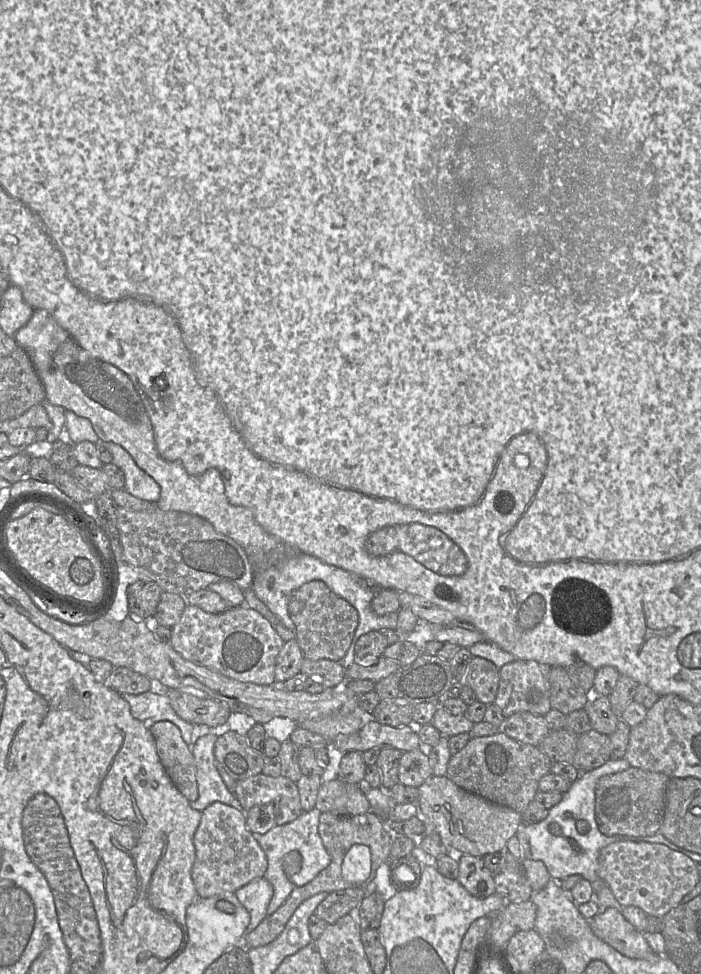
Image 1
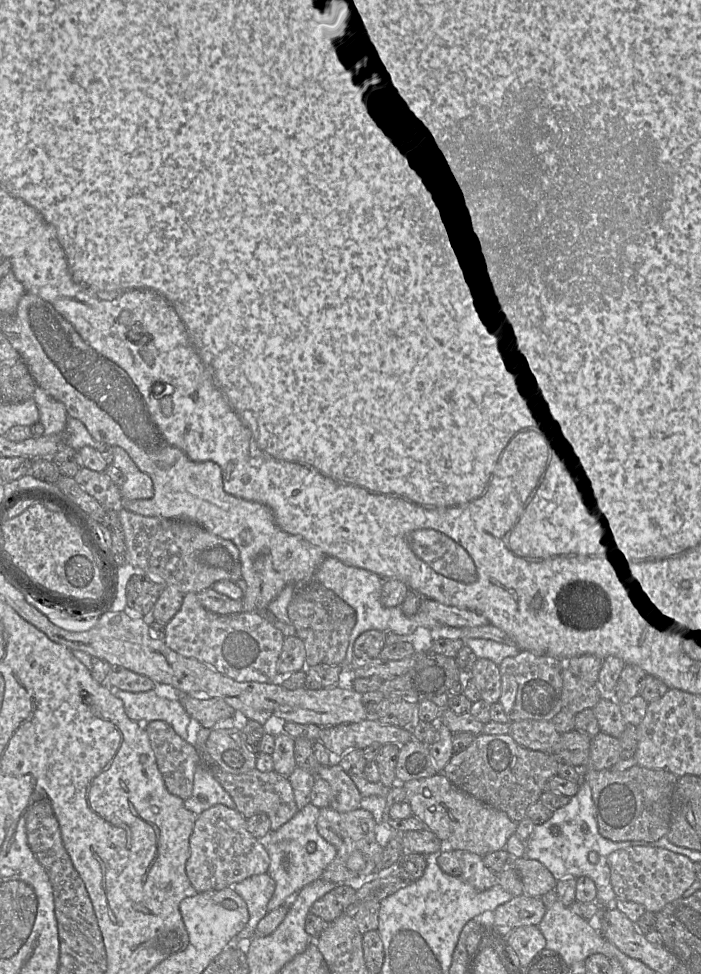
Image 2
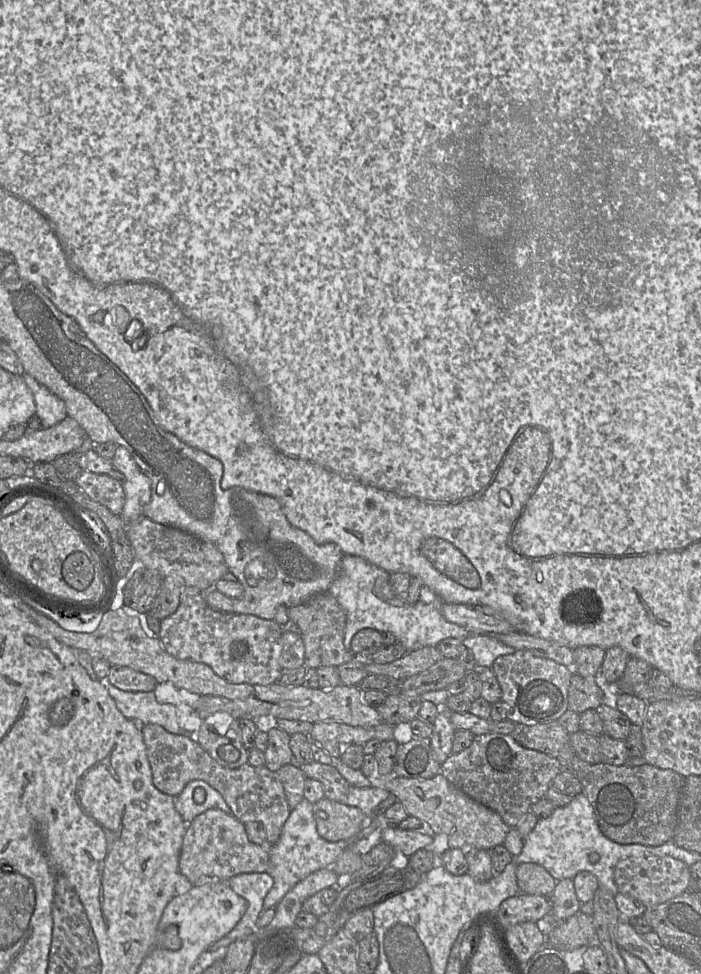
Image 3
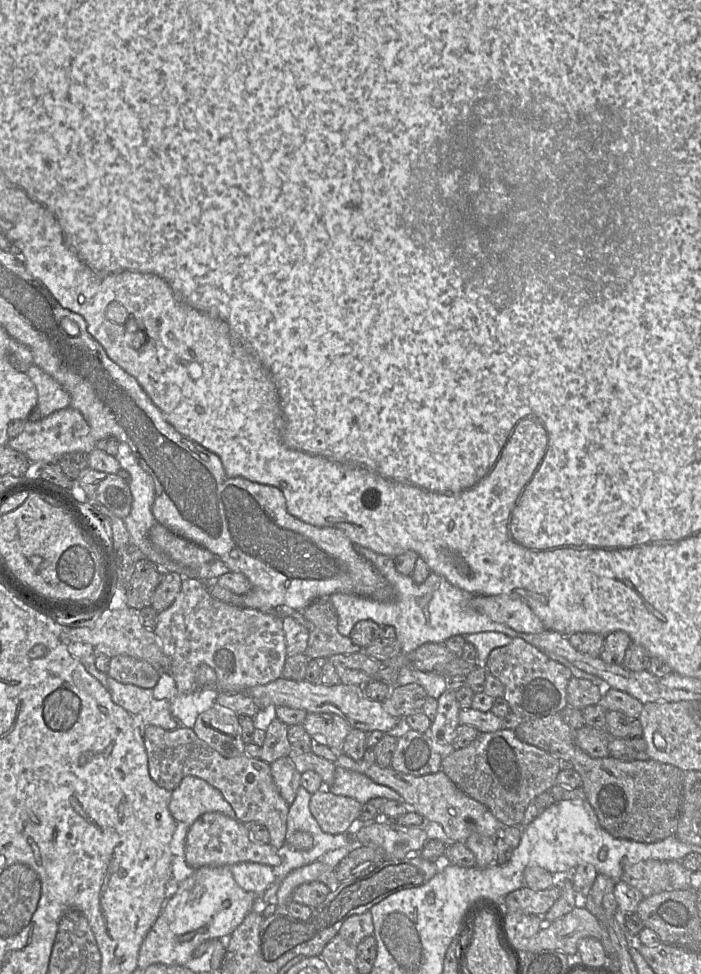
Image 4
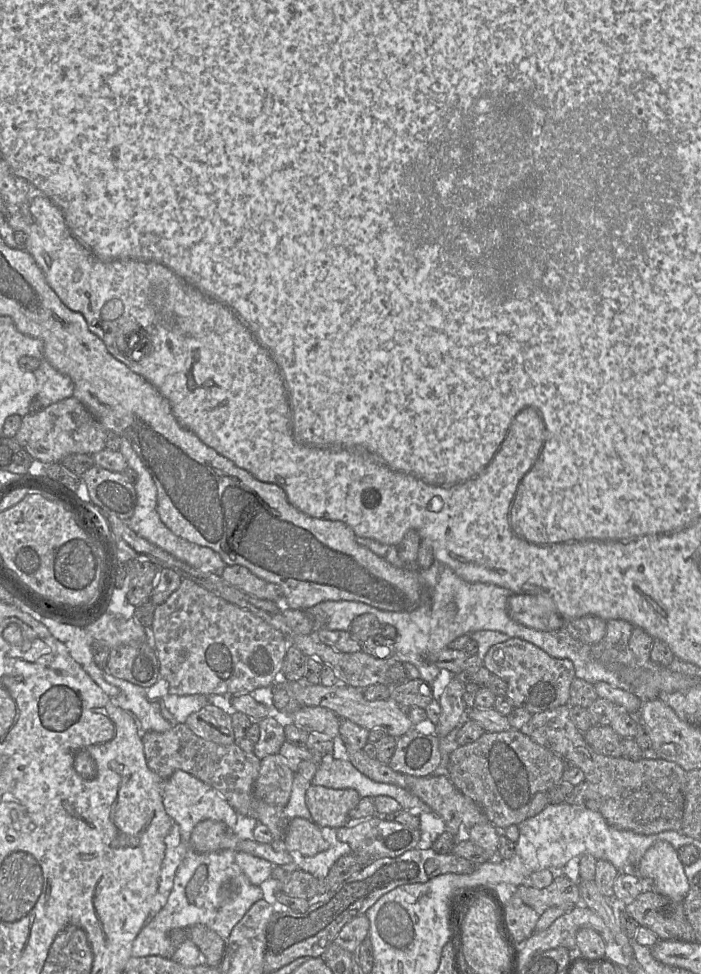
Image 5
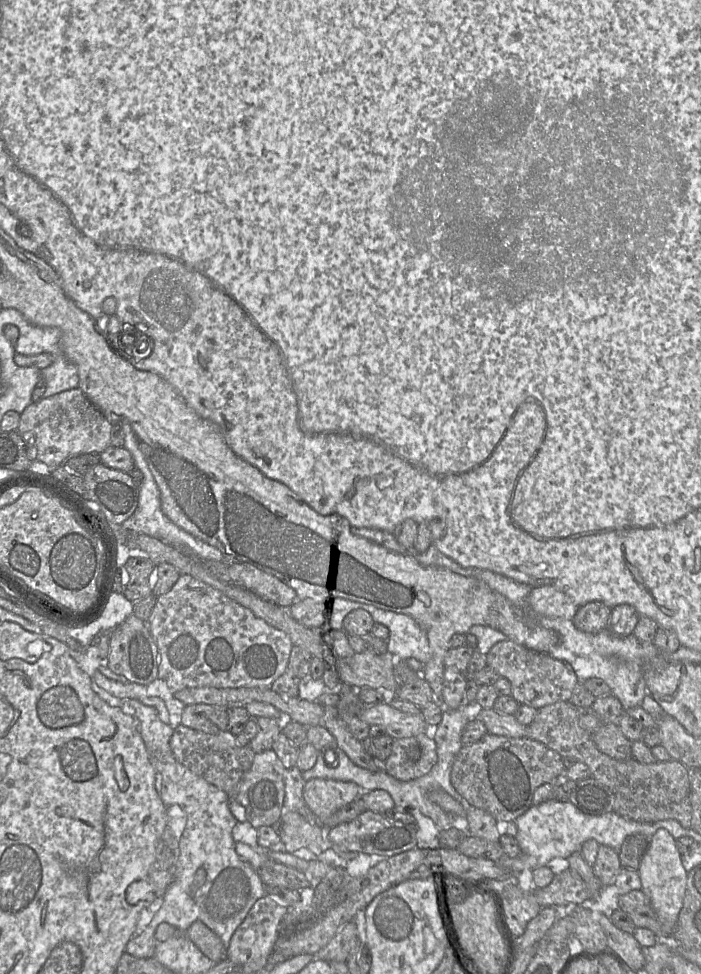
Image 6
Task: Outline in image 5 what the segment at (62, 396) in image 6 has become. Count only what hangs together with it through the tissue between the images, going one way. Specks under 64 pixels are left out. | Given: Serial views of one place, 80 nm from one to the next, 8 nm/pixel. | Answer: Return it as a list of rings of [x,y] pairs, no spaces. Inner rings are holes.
[[[74,396],[49,405],[36,413],[28,413],[22,417],[21,425],[13,437],[23,447],[32,459],[45,464],[59,463],[64,457],[75,454],[93,455],[106,447],[107,431]]]

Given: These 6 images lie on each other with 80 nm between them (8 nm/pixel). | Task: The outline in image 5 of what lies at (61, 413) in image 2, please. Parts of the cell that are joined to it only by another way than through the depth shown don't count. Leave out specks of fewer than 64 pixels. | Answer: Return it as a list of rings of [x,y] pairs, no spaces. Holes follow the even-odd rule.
[[[41,360],[33,373],[37,379],[37,394],[42,408],[73,396],[72,379],[57,371],[48,361]]]

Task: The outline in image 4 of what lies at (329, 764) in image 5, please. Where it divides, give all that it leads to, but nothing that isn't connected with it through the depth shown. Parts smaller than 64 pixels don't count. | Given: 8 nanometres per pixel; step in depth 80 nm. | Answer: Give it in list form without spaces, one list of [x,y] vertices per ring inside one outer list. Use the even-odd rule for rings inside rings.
[[[337,766],[334,779],[326,789],[336,795],[350,797],[364,804],[373,798],[385,798],[404,803],[403,798],[391,788],[377,784],[359,772]]]

